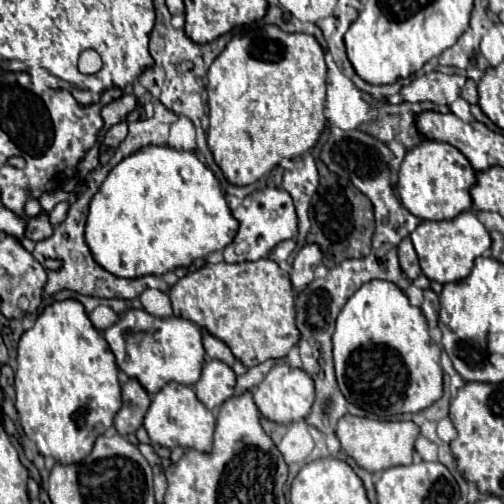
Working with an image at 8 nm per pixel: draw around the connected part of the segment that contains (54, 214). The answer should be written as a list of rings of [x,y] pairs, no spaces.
[[[59,202],[51,212],[49,212],[49,220],[53,226],[61,224],[67,218],[67,210],[69,210],[69,202]]]

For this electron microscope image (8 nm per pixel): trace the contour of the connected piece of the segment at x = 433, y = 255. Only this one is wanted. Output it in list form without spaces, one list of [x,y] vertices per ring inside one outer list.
[[[473,210],[461,212],[453,220],[423,220],[411,232],[411,240],[419,256],[423,274],[429,280],[437,280],[441,284],[463,280],[471,272],[475,258],[487,254],[491,246],[491,236]]]

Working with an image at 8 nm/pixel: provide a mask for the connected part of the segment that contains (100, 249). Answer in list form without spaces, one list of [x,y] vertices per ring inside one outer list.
[[[153,144],[145,146],[145,150],[137,150],[135,154],[127,156],[125,160],[121,160],[109,172],[109,176],[105,178],[105,182],[101,184],[101,188],[97,190],[97,194],[91,200],[89,216],[87,216],[87,228],[85,228],[85,238],[87,238],[87,244],[89,244],[91,252],[93,252],[95,262],[99,266],[103,266],[105,270],[109,270],[111,274],[119,276],[119,278],[139,278],[139,276],[145,276],[145,274],[161,276],[161,274],[171,272],[171,270],[175,270],[179,266],[189,266],[197,258],[205,258],[215,250],[223,250],[227,244],[233,242],[235,234],[237,234],[237,220],[231,214],[231,208],[229,208],[227,200],[225,200],[221,184],[219,184],[217,176],[197,158],[197,154],[195,152],[181,152],[181,150],[175,150],[175,148],[169,148],[169,146],[153,146]]]

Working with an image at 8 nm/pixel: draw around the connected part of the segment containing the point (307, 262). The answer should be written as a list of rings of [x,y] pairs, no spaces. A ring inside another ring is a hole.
[[[315,244],[303,246],[291,266],[291,286],[295,288],[295,292],[299,294],[301,290],[305,290],[305,286],[313,280],[313,272],[315,268],[321,264],[321,248]]]

